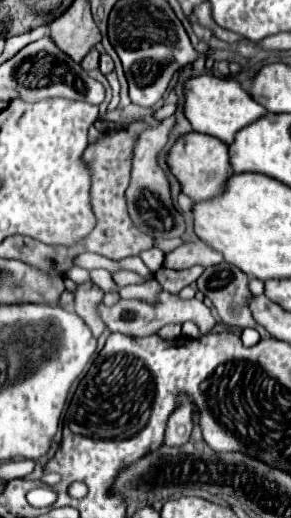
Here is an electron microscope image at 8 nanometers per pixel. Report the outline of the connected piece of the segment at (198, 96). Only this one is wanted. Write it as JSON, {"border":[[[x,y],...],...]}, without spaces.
{"border":[[[211,73],[191,77],[185,83],[183,93],[185,93],[183,113],[185,113],[187,121],[191,123],[193,131],[213,135],[227,145],[233,141],[233,137],[239,129],[243,129],[245,125],[253,123],[255,119],[259,119],[267,113],[265,107],[255,103],[251,99],[251,95],[235,79],[221,79],[221,77],[215,77]]]}

